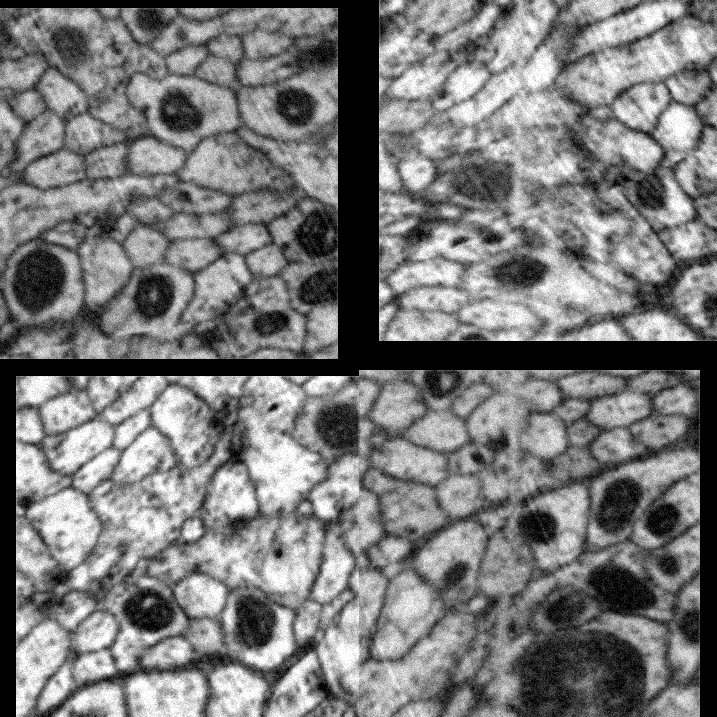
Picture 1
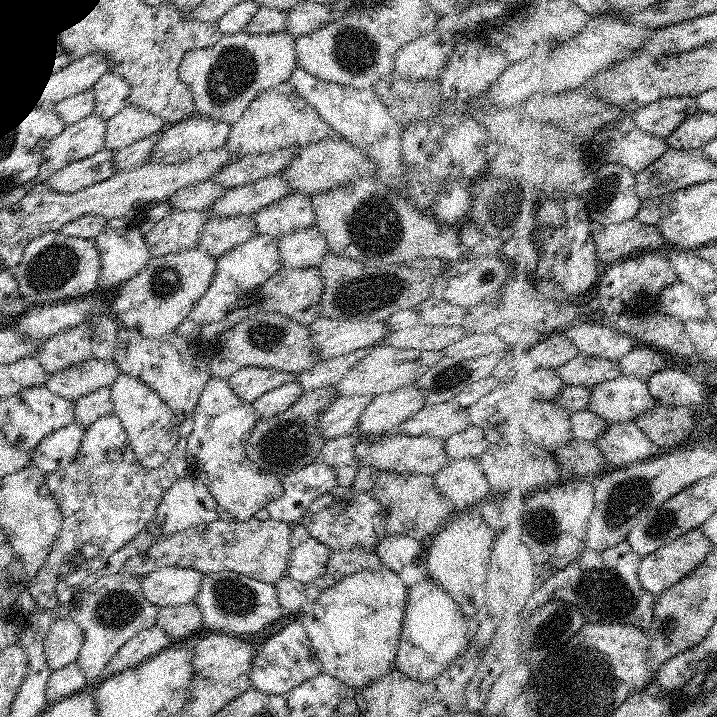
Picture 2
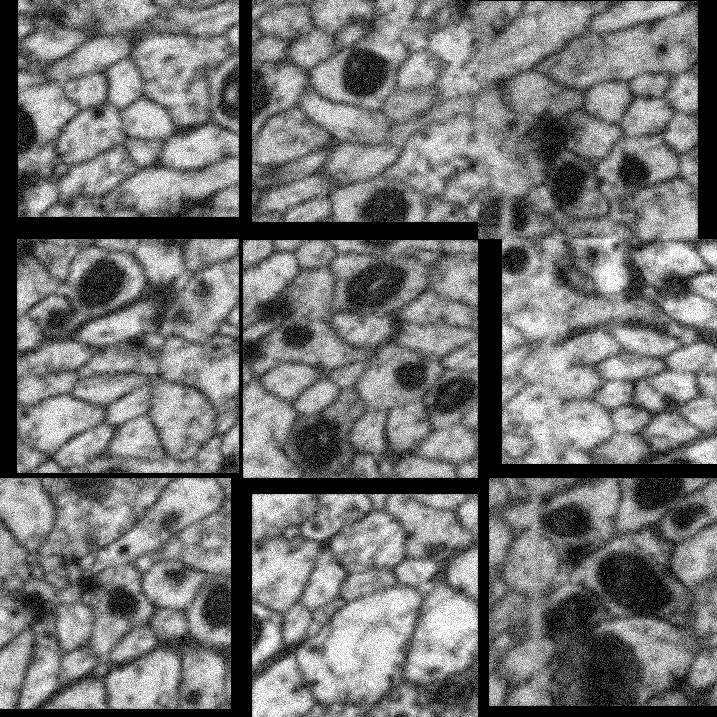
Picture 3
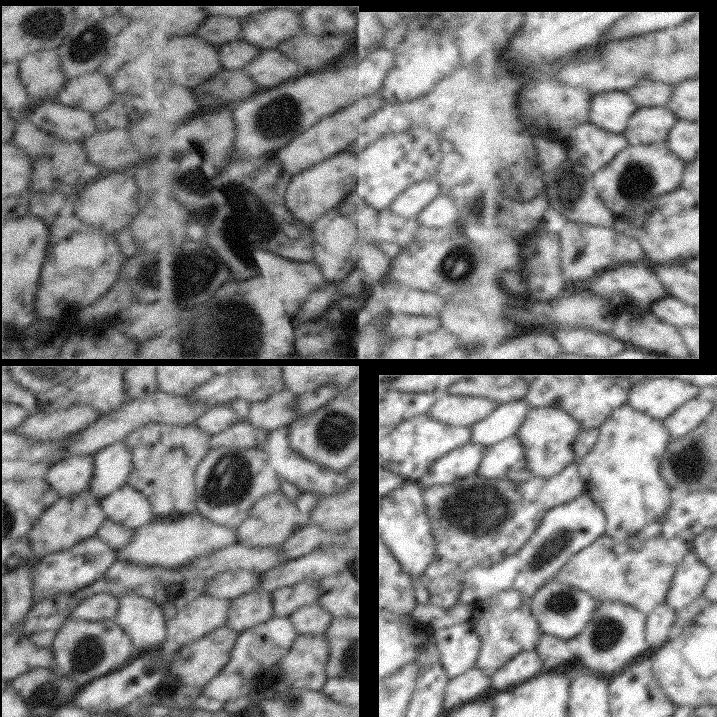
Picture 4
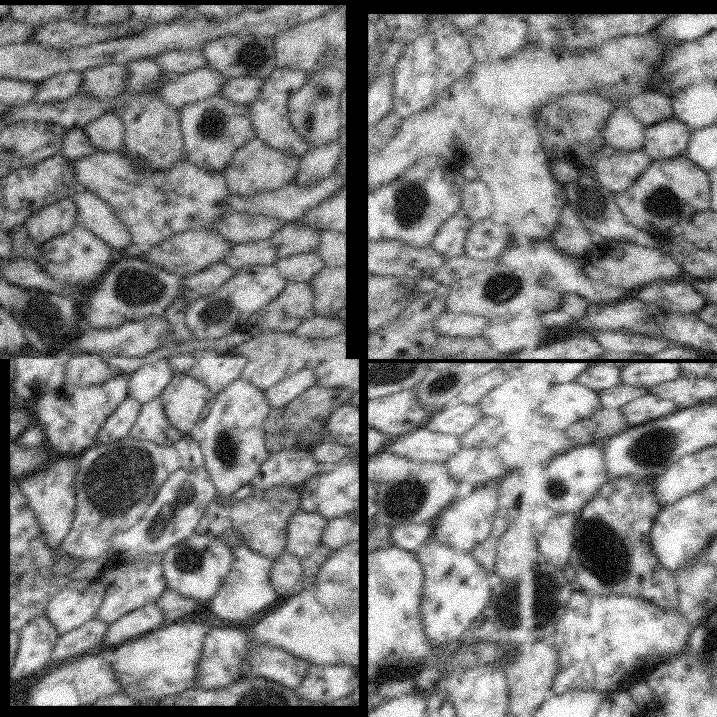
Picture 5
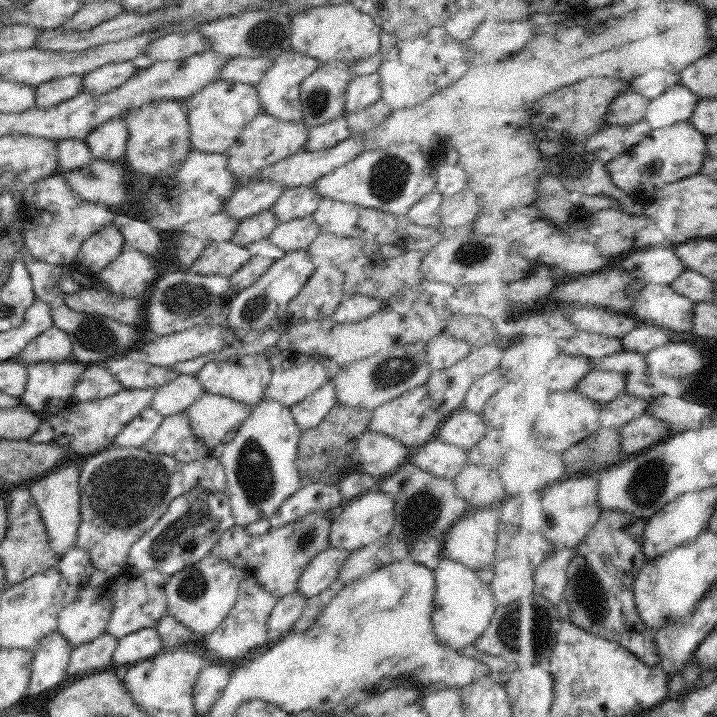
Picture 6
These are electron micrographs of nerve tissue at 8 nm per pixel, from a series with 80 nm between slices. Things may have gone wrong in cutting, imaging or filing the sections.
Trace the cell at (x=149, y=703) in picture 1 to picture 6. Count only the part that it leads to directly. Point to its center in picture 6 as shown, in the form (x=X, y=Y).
(x=163, y=690)

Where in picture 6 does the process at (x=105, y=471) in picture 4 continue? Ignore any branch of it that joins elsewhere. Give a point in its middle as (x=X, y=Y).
(x=111, y=77)

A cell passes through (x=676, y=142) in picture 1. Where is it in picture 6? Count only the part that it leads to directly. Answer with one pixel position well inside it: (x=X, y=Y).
(x=677, y=108)

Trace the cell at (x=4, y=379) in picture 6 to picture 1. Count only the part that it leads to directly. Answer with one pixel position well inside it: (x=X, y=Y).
(x=28, y=427)

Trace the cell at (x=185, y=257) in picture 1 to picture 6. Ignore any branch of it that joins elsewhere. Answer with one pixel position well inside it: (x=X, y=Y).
(x=259, y=227)

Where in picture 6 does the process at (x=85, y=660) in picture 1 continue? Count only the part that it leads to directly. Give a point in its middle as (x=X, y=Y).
(x=93, y=656)

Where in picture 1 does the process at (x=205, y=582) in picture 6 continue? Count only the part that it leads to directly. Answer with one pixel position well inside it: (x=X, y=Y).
(x=200, y=596)

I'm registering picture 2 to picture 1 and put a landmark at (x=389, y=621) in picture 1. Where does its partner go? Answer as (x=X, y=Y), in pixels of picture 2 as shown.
(x=411, y=633)

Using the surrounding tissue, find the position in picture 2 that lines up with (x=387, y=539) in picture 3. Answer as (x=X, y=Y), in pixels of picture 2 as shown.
(x=361, y=513)

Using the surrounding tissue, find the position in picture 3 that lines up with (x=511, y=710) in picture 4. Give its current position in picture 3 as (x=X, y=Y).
(x=127, y=685)

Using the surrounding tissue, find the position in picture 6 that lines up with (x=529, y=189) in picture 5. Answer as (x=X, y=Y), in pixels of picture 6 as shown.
(x=511, y=167)

